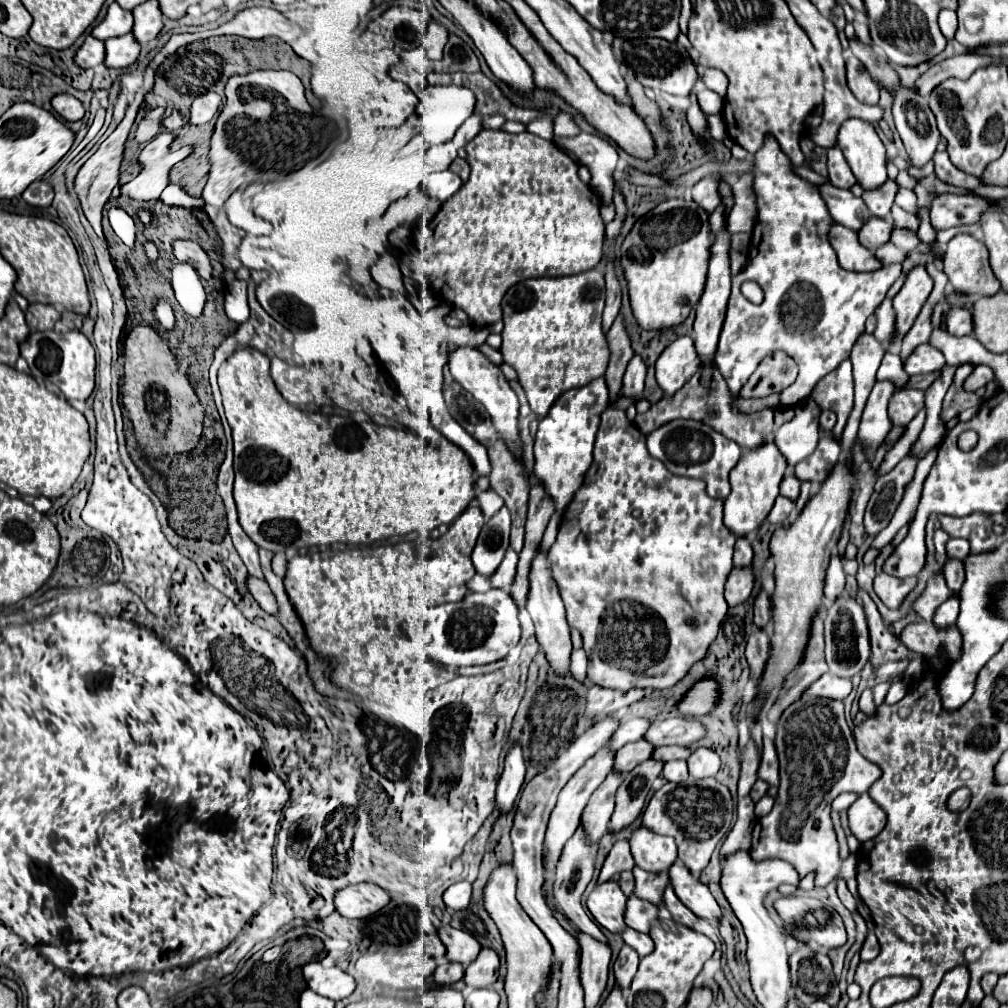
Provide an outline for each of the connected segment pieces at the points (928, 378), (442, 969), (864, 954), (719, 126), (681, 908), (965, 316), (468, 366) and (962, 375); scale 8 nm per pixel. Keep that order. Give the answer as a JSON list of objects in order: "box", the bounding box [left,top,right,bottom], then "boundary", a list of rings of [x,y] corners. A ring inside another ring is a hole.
[{"box":[907,372,941,390],"boundary":[[[933,372],[933,374],[925,374],[925,376],[913,376],[909,378],[907,388],[915,388],[915,390],[927,390],[937,378],[941,376],[941,372]]]},{"box":[433,962,463,984],"boundary":[[[443,962],[443,964],[439,964],[437,968],[435,968],[435,972],[433,972],[433,976],[435,976],[435,982],[437,984],[453,984],[453,982],[457,982],[457,980],[461,980],[463,978],[463,966],[461,964],[453,964],[459,962]]]},{"box":[861,920,879,960],"boundary":[[[873,920],[867,922],[867,928],[869,928],[869,934],[867,934],[867,938],[863,942],[863,948],[861,948],[861,960],[873,960],[879,954],[879,942],[873,934],[873,928],[875,928]]]},{"box":[707,114,727,142],"boundary":[[[721,114],[707,116],[707,122],[709,122],[709,132],[711,132],[711,136],[713,136],[717,142],[721,142],[721,140],[727,136],[725,124],[723,124],[723,116],[721,116]]]},{"box":[663,886,697,928],"boundary":[[[671,886],[665,888],[663,904],[667,906],[667,910],[671,912],[671,916],[673,916],[673,920],[675,920],[677,924],[685,924],[685,926],[693,928],[693,924],[697,922],[697,916],[695,916],[689,908],[685,908],[685,904],[675,896],[675,892],[673,892]]]},{"box":[943,306,971,336],"boundary":[[[955,306],[955,308],[947,308],[943,312],[943,322],[949,334],[953,336],[967,336],[971,334],[971,310]]]},{"box":[449,348,525,464],"boundary":[[[457,348],[455,352],[451,352],[449,356],[449,368],[453,378],[467,390],[473,394],[473,398],[477,402],[481,402],[487,410],[487,414],[491,416],[491,422],[495,426],[495,430],[501,434],[505,446],[509,448],[509,452],[513,454],[513,458],[519,464],[525,464],[523,460],[523,442],[519,436],[519,400],[515,396],[515,392],[511,390],[507,378],[501,374],[501,370],[489,362],[481,352],[477,352],[475,348]]]},{"box":[943,364,981,420],"boundary":[[[961,364],[957,370],[955,370],[955,378],[953,378],[953,384],[943,400],[943,418],[945,420],[951,420],[953,416],[961,414],[963,410],[967,408],[977,408],[981,404],[979,396],[975,392],[963,392],[963,380],[973,372],[973,366],[971,364]]]}]

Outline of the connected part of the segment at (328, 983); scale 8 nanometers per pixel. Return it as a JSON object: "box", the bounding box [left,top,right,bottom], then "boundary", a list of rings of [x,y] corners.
{"box":[303,962,355,1002],"boundary":[[[309,962],[303,966],[303,976],[313,992],[335,1002],[347,998],[355,990],[355,980],[337,966],[323,968],[319,962]]]}

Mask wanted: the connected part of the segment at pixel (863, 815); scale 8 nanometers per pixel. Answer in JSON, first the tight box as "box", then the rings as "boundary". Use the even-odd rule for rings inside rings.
{"box":[849,793,885,840],"boundary":[[[864,793],[863,796],[859,796],[853,806],[849,808],[849,828],[851,832],[859,838],[859,840],[873,840],[883,828],[885,828],[885,812],[869,798],[868,793]]]}

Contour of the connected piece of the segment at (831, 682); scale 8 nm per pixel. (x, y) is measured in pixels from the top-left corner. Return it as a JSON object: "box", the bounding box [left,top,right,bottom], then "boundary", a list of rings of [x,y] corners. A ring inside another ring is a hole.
{"box":[801,674,851,700],"boundary":[[[823,674],[819,680],[815,680],[801,694],[801,700],[813,700],[813,698],[845,700],[849,694],[851,694],[851,680],[843,680],[843,678],[835,678],[831,674]]]}

